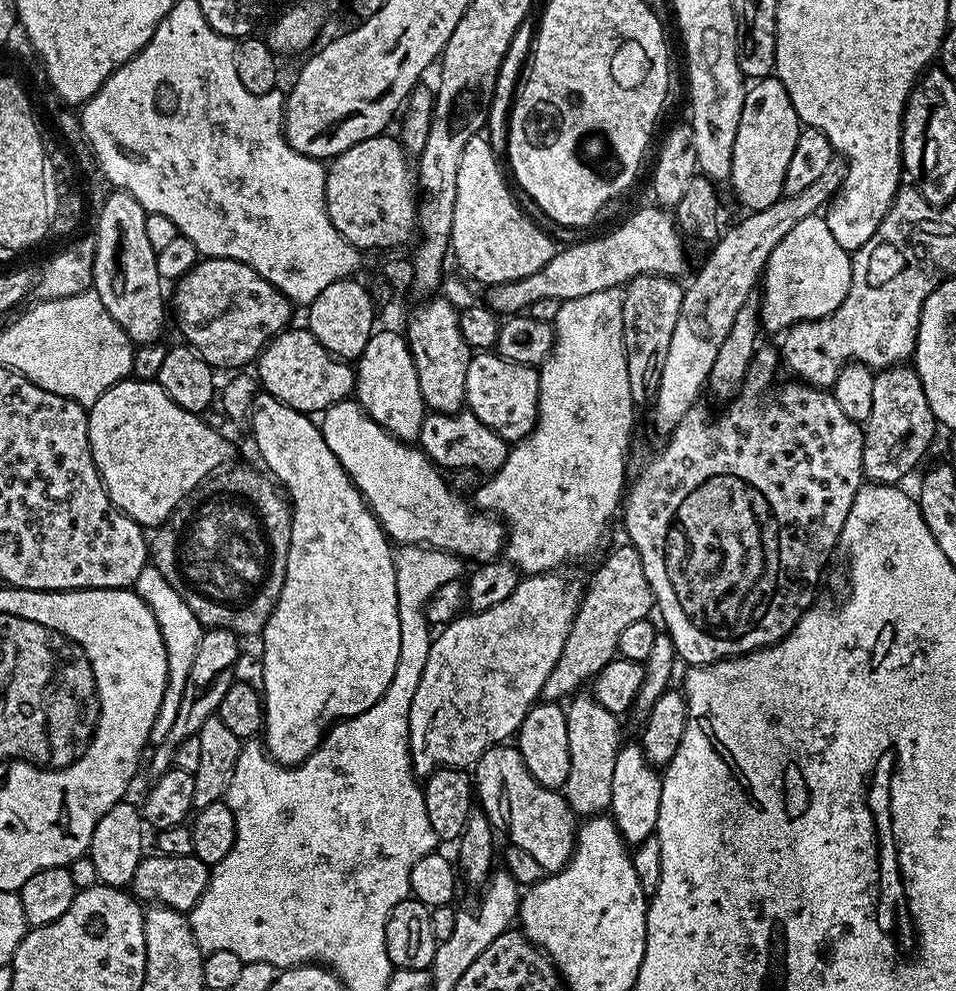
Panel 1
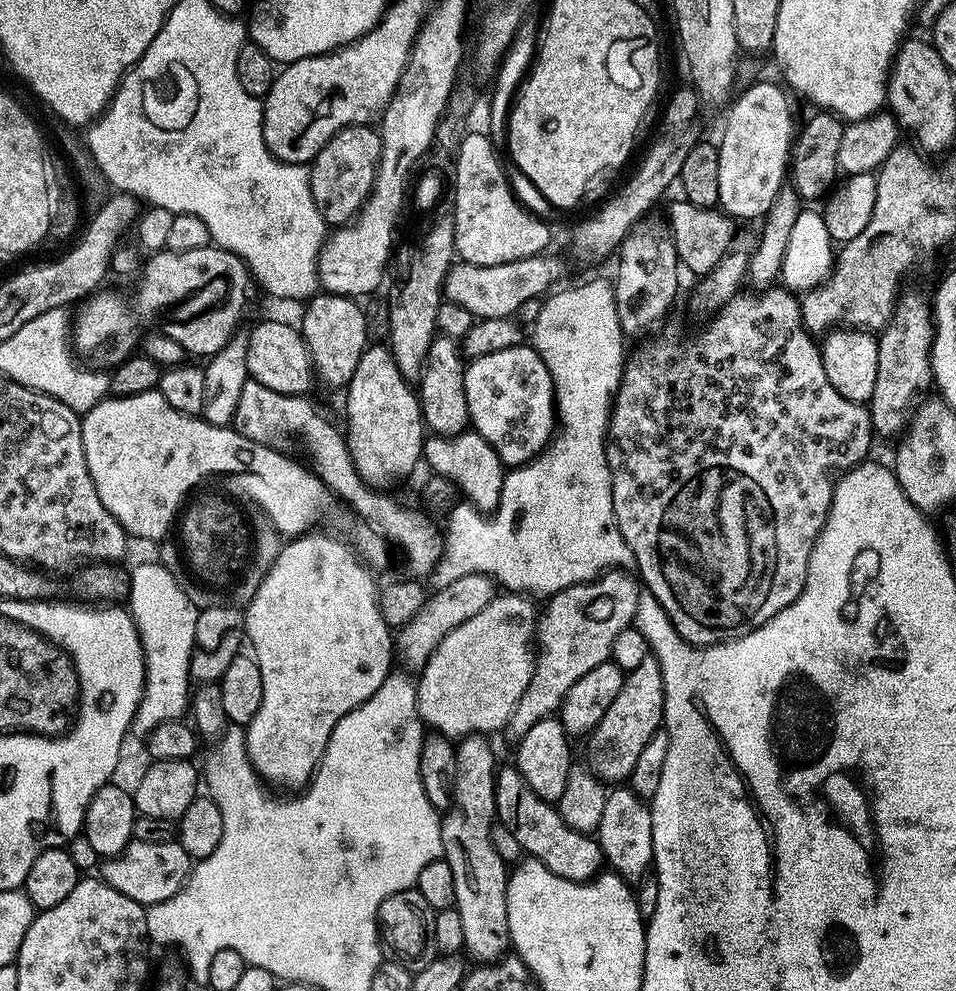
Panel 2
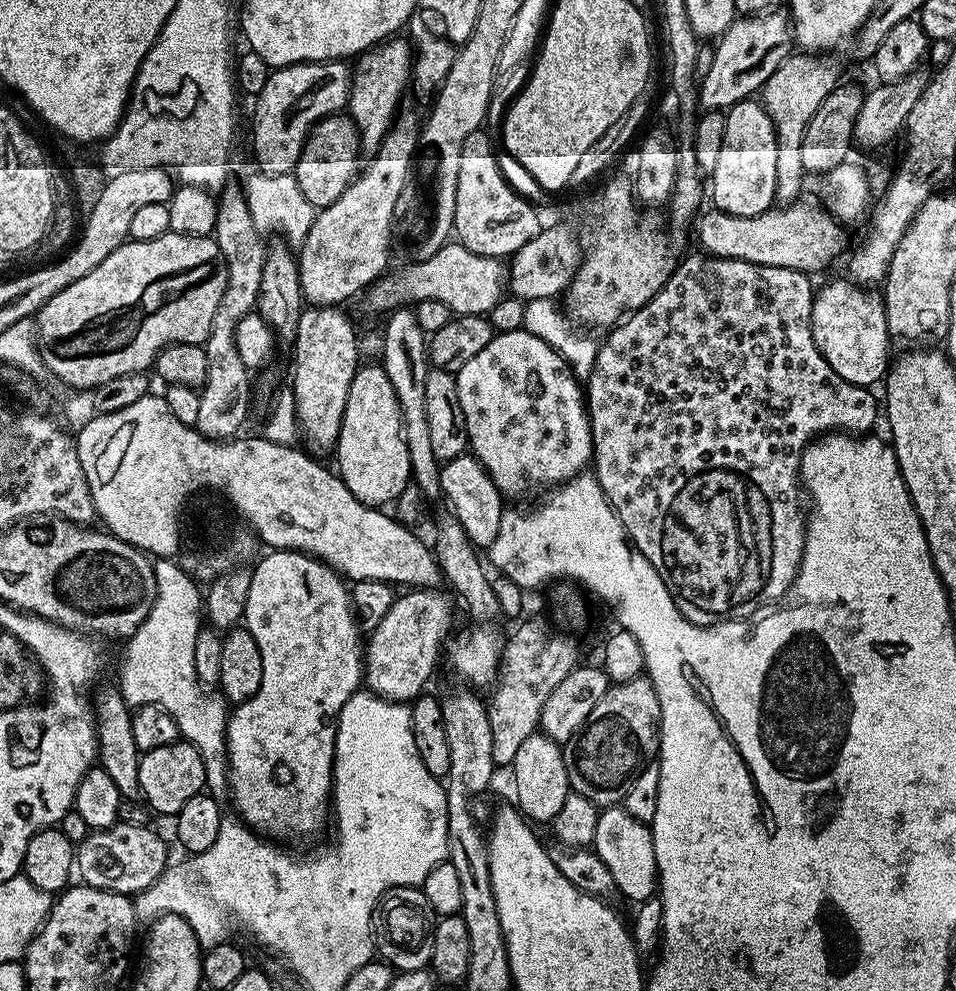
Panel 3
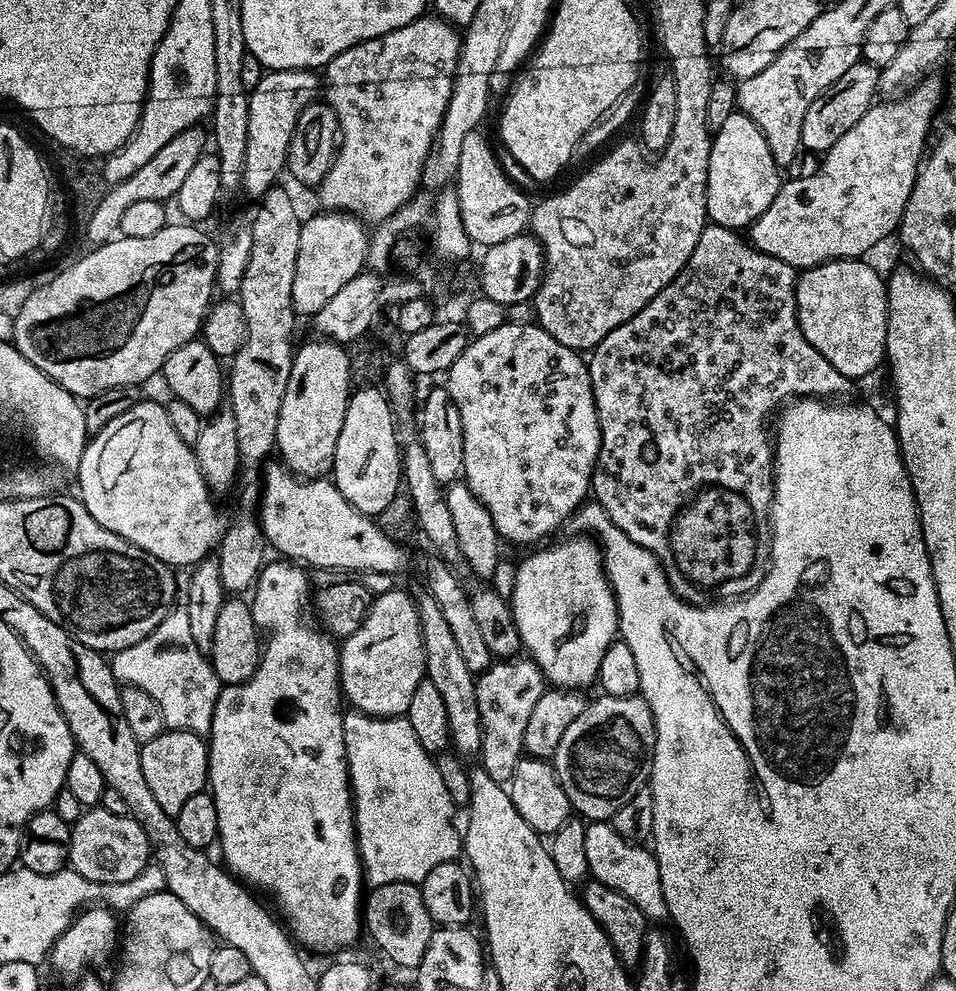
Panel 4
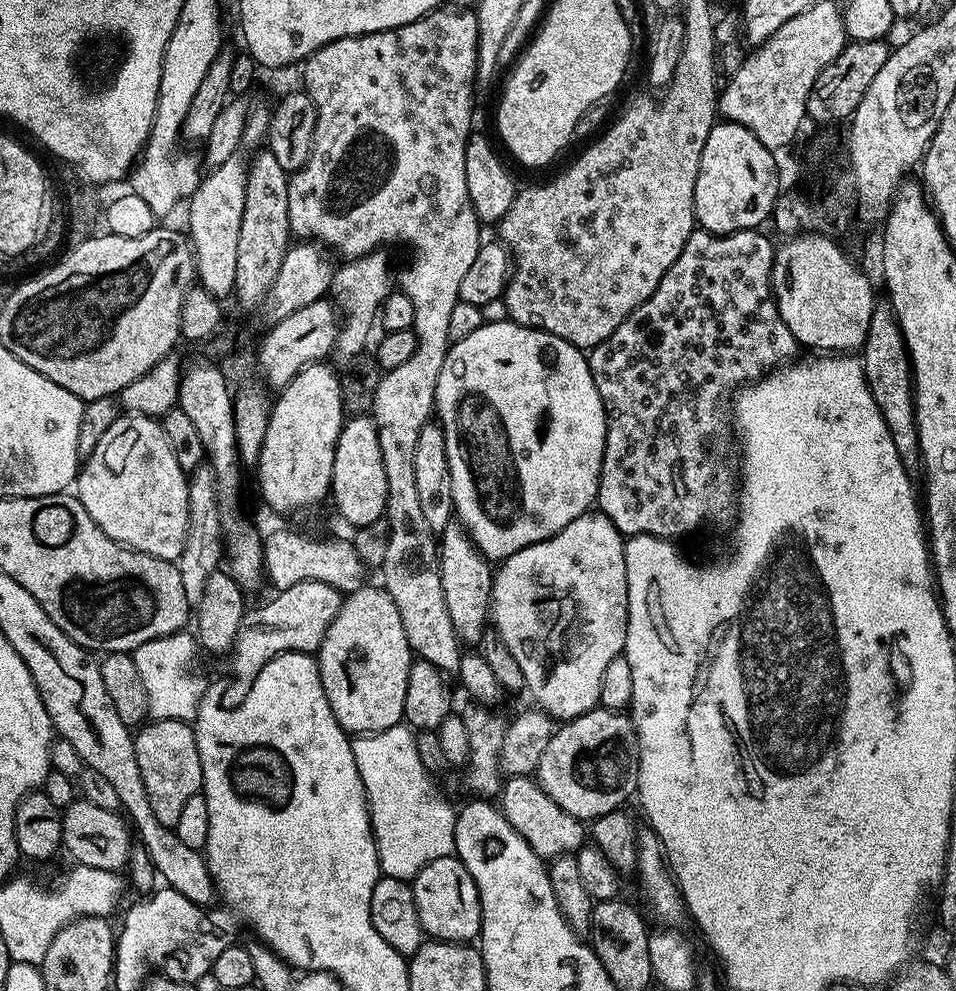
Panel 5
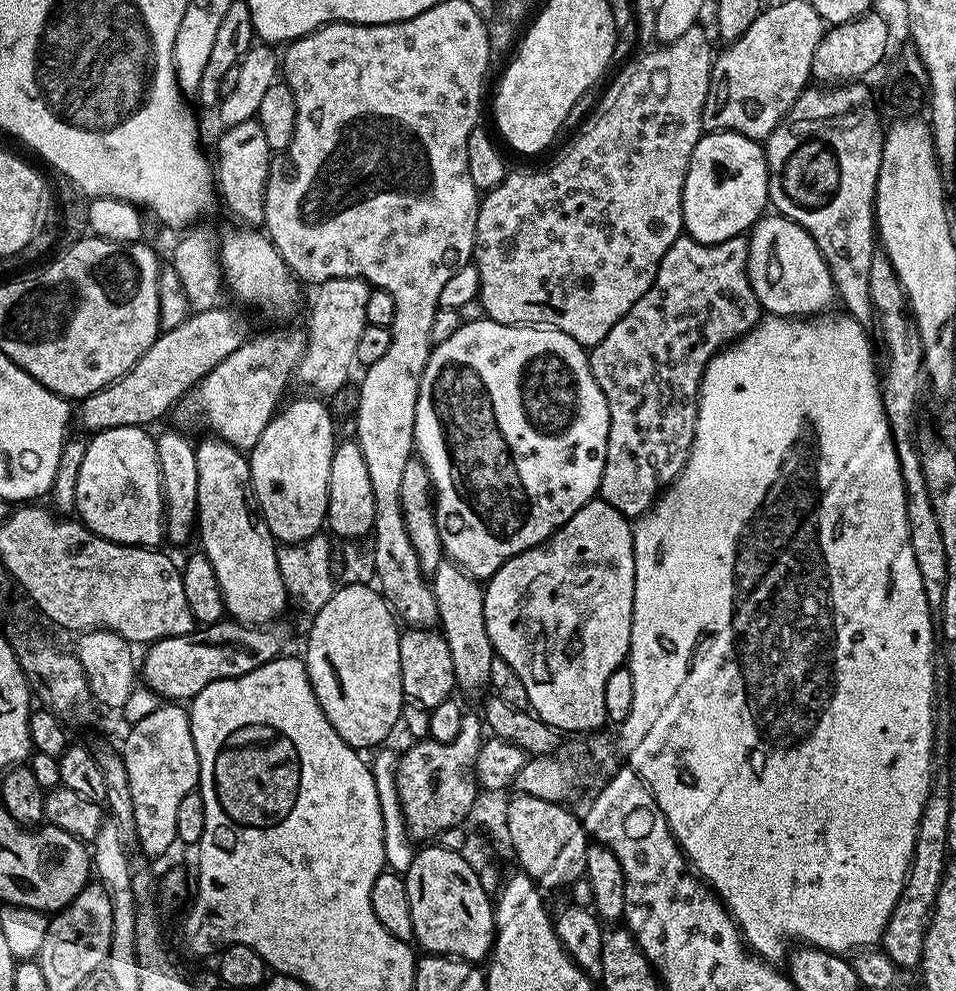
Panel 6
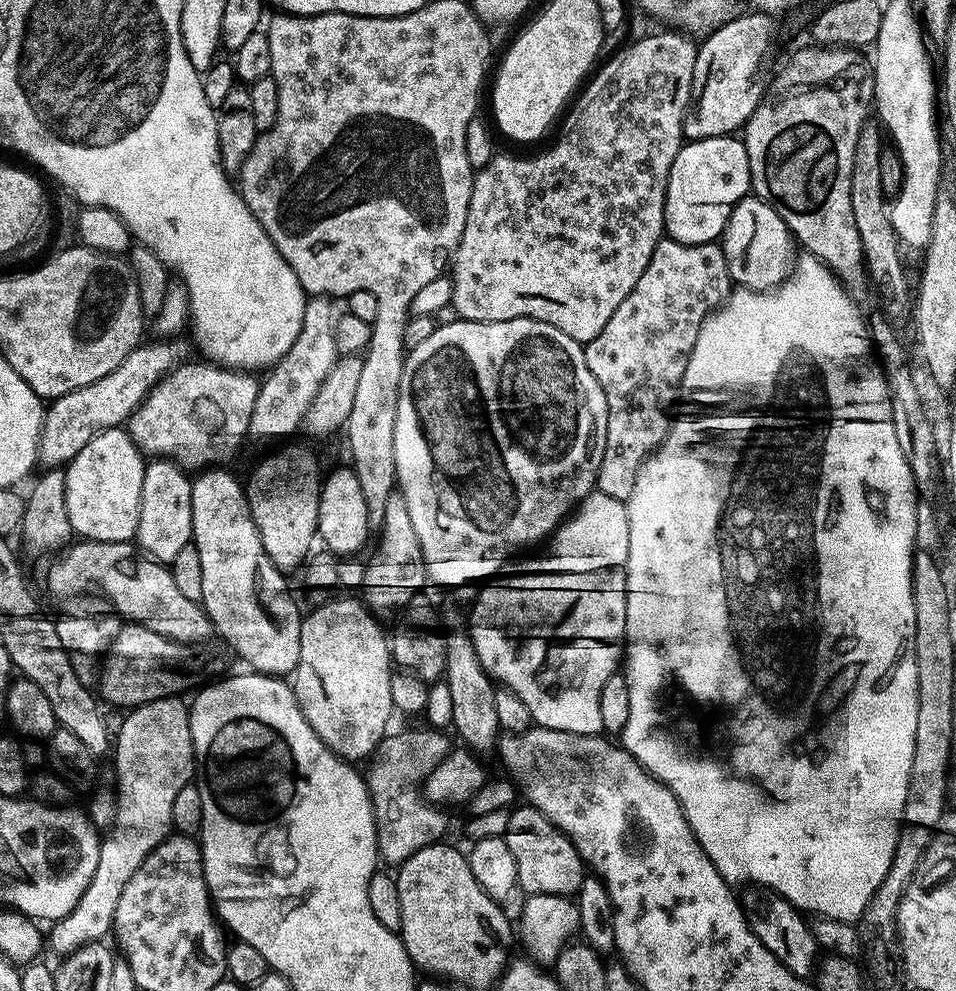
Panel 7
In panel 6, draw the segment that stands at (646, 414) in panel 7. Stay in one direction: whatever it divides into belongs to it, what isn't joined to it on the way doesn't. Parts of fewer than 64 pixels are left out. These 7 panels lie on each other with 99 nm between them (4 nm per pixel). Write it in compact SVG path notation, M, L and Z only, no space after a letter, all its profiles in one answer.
M682 234L674 246L666 250L650 290L630 306L628 313L610 334L606 334L606 338L602 338L602 342L591 349L588 357L588 364L610 410L610 434L599 499L629 518L639 518L655 505L661 491L675 481L688 461L696 425L700 380L706 366L717 352L741 339L761 319L762 309L748 277L747 239L703 244Z

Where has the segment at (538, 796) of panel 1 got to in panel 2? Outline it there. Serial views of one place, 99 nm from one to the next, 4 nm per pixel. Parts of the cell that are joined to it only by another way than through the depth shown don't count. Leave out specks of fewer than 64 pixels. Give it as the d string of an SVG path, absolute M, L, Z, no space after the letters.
M514 766L501 767L496 773L496 799L512 800L512 832L525 848L531 859L542 862L546 870L558 874L558 878L587 882L600 875L605 867L604 852L595 835L574 830L562 820L562 814L555 803L538 798L534 790L522 778Z

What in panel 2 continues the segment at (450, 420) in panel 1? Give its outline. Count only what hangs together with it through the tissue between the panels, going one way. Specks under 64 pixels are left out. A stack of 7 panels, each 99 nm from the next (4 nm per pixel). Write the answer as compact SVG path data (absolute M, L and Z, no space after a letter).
M465 430L453 436L429 435L424 441L423 463L429 464L437 477L445 476L460 487L460 496L483 514L492 514L499 506L506 466L498 458L494 446L476 432Z

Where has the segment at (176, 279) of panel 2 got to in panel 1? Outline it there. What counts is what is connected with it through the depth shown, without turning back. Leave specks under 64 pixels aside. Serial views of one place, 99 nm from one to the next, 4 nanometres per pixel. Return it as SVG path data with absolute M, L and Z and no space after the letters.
M213 256L211 258L204 258L197 262L184 276L175 281L174 287L176 287L176 297L171 297L170 304L176 307L176 320L180 323L180 332L185 336L187 347L192 348L198 354L202 354L202 358L206 358L206 362L214 370L221 370L220 368L236 368L232 370L240 370L243 364L251 365L253 361L259 357L262 349L268 341L275 338L278 333L283 332L285 328L289 327L293 323L292 320L292 308L294 309L293 301L287 300L274 285L270 282L266 282L266 278L262 278L255 272L250 266L246 266L242 262L237 260L227 260L221 256Z

